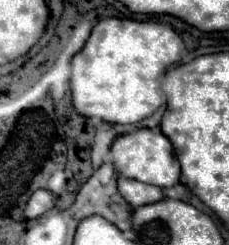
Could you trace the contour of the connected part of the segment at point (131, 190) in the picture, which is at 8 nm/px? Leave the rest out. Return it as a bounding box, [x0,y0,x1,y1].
[119,175,163,209]

